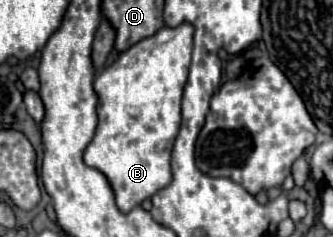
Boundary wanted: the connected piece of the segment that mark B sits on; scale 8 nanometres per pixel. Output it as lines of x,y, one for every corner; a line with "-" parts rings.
182,24
176,28
164,26
162,30
158,30
158,34
144,38
142,42
122,52
94,80
94,90
98,94
98,126
94,140
84,150
84,164
106,174
114,190
116,206
124,214
170,184
170,150
180,126
180,102
190,70
192,34
194,28
190,24

